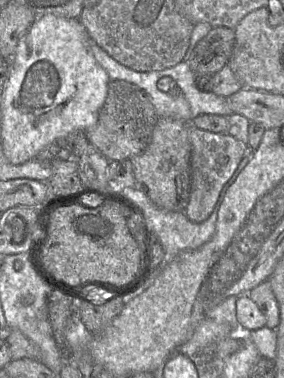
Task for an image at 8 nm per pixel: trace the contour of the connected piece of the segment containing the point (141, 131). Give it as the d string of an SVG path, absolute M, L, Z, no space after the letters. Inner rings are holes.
M110 80L97 124L85 134L89 144L97 148L109 161L129 160L147 148L158 120L152 102L142 89L127 81Z

